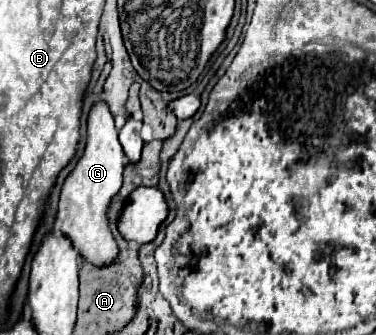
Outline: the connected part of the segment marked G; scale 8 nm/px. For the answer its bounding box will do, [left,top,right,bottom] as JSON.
[55,101,125,265]

